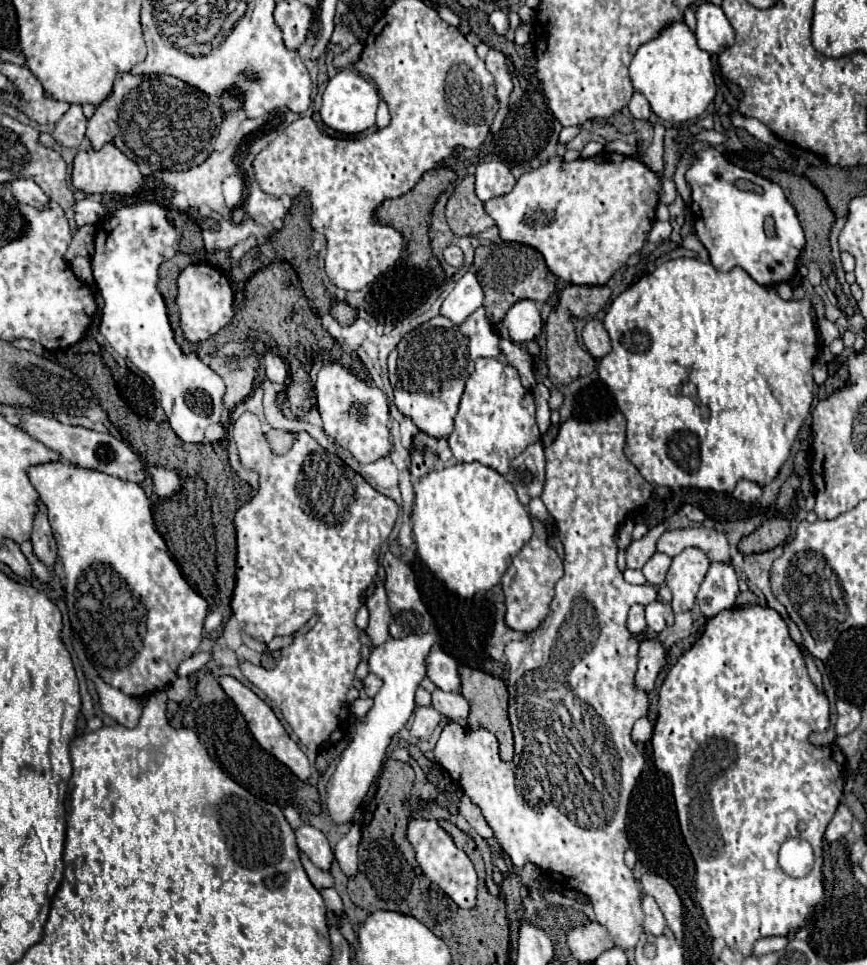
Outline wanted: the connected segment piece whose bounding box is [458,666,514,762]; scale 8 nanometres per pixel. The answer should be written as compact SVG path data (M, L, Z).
M460 666L458 672L460 672L460 680L462 680L462 696L470 704L468 726L490 730L500 742L500 758L504 762L510 762L514 756L514 740L512 740L512 728L510 728L510 720L508 720L508 690L506 690L504 680L490 676L482 670L468 668L468 666Z

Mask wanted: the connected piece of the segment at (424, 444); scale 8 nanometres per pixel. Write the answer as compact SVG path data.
M420 432L414 438L414 452L412 452L412 462L410 462L410 472L412 476L424 476L428 470L436 466L436 446L438 440Z

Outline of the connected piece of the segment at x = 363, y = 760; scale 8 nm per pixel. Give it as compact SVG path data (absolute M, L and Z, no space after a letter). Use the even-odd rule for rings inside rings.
M424 634L424 636L406 636L402 640L388 638L384 644L376 646L370 654L370 672L376 674L382 680L380 692L374 696L374 706L368 710L368 714L362 720L356 720L350 726L352 740L348 748L344 750L336 772L332 774L328 786L326 786L326 810L334 822L350 822L356 808L364 800L370 784L376 780L386 748L396 732L402 730L402 726L408 722L408 718L414 712L414 692L420 684L420 680L426 676L424 660L434 646L436 636Z

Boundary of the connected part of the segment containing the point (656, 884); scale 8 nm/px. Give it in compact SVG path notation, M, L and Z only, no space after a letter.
M644 874L640 878L640 884L642 884L642 894L652 896L656 900L656 904L660 906L670 930L676 936L676 940L682 942L682 936L684 936L682 902L680 902L674 886L668 880L664 880L662 876L656 876L656 874Z

